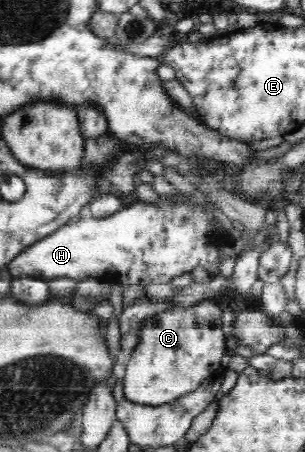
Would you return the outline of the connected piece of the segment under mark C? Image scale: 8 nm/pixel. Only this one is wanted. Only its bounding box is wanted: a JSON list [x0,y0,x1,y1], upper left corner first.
[123,300,227,406]

